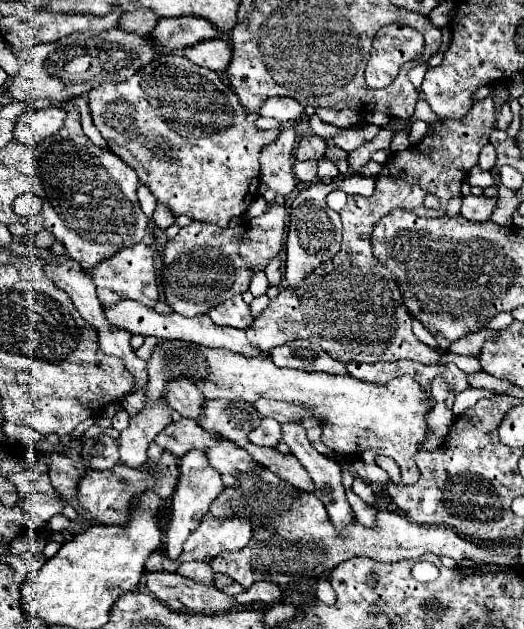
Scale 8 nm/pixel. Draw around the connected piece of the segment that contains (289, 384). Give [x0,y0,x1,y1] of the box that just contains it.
[145,341,427,483]

